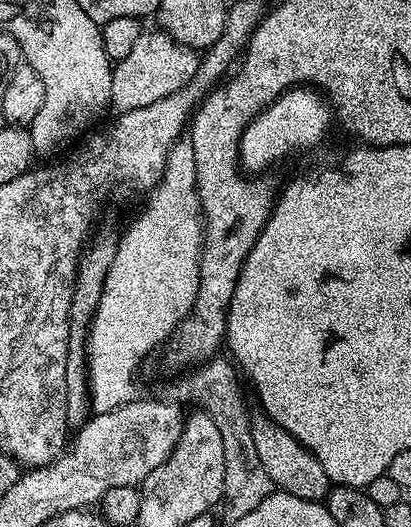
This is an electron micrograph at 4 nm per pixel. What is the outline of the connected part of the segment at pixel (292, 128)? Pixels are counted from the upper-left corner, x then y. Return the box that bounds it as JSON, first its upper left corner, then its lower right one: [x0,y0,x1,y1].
[238,88,332,172]

